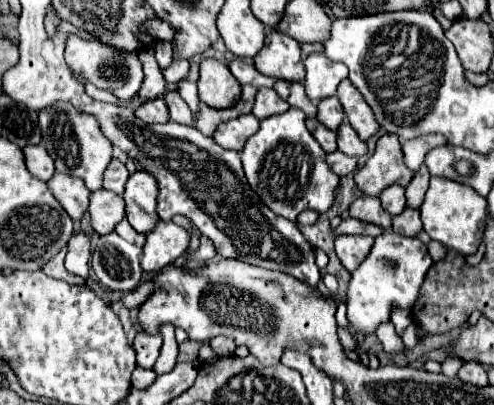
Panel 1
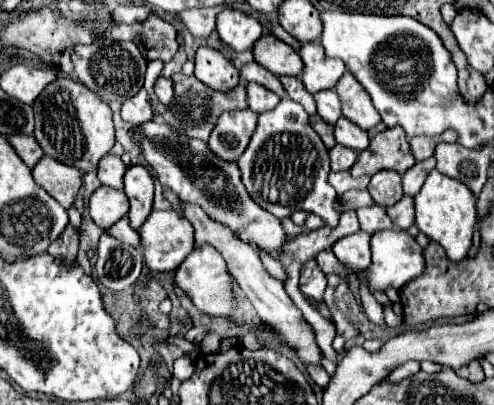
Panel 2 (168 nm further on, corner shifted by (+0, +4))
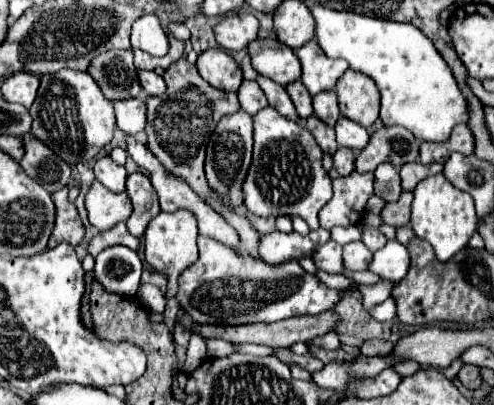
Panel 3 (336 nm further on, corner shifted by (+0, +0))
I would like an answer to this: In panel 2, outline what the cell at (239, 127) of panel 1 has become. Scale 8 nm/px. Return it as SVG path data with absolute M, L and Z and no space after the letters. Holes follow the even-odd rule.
M251 109L225 111L211 131L209 145L213 153L225 161L235 161L247 147L257 125L257 115Z

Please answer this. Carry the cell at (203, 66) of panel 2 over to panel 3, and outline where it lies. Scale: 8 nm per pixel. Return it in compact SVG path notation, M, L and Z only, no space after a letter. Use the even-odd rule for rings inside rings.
M207 49L205 53L201 53L197 59L197 69L199 75L215 89L237 91L243 81L239 65L223 49Z

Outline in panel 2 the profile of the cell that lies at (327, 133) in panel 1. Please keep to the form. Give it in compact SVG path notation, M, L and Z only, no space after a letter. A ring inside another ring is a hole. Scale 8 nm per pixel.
M311 115L311 117L309 117L309 121L311 121L311 127L317 131L317 135L323 139L325 147L327 147L327 149L331 149L331 147L335 145L335 137L333 137L333 125L325 123L325 121L323 121L319 115Z

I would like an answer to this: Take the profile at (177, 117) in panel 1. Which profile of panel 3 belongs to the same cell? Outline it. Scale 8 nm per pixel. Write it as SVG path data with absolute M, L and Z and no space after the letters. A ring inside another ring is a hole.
M137 71L139 85L147 95L163 95L165 93L165 81L153 71Z

